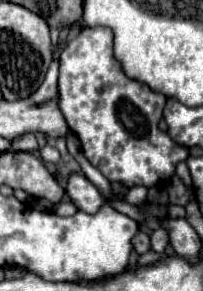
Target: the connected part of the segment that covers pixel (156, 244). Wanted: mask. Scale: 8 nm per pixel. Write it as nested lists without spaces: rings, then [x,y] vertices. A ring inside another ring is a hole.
[[[157,229],[157,231],[153,231],[153,235],[151,235],[151,249],[155,251],[155,253],[163,253],[163,249],[167,247],[167,243],[169,243],[169,239],[167,239],[167,231],[165,229]]]

